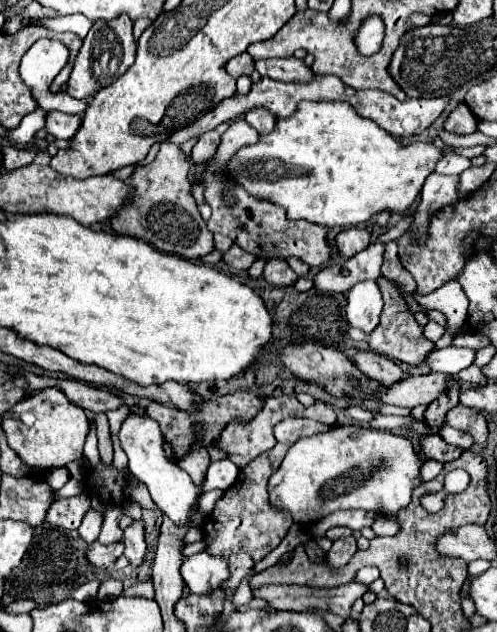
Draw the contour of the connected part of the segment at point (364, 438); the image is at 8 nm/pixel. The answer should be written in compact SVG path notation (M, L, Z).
M339 425L327 433L303 437L287 451L279 471L269 479L269 503L279 511L291 513L295 525L307 525L317 517L327 517L329 513L341 509L365 509L379 515L391 515L411 501L413 489L421 483L421 465L421 457L405 437L371 427Z

